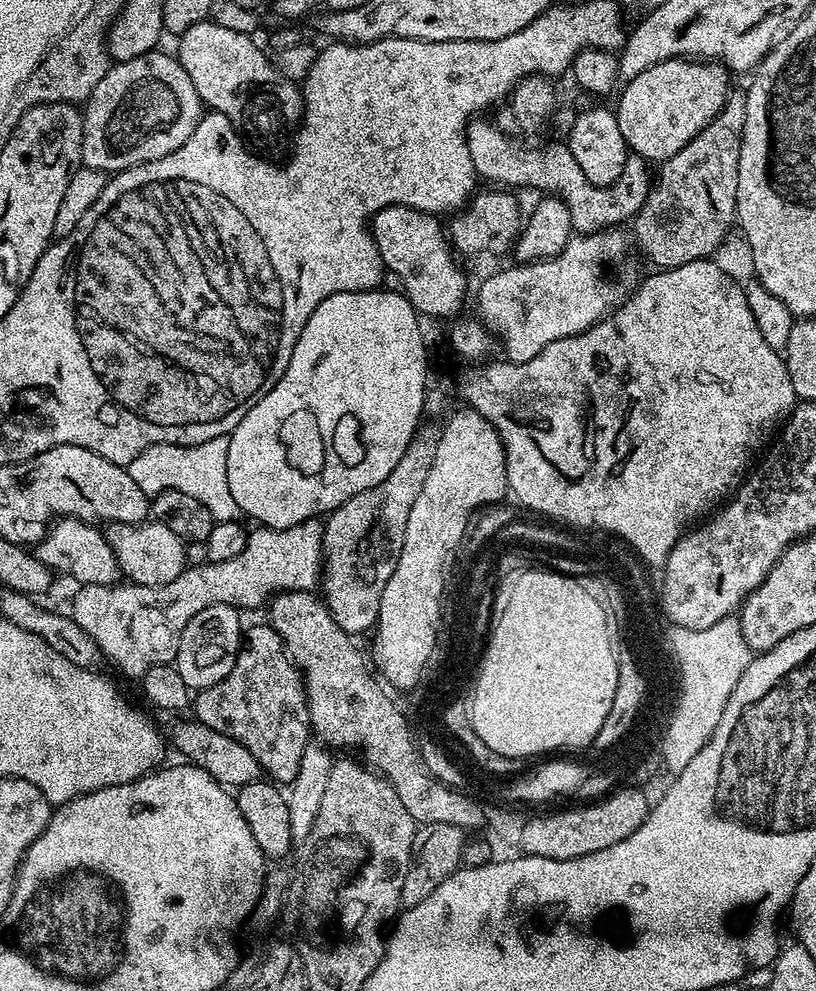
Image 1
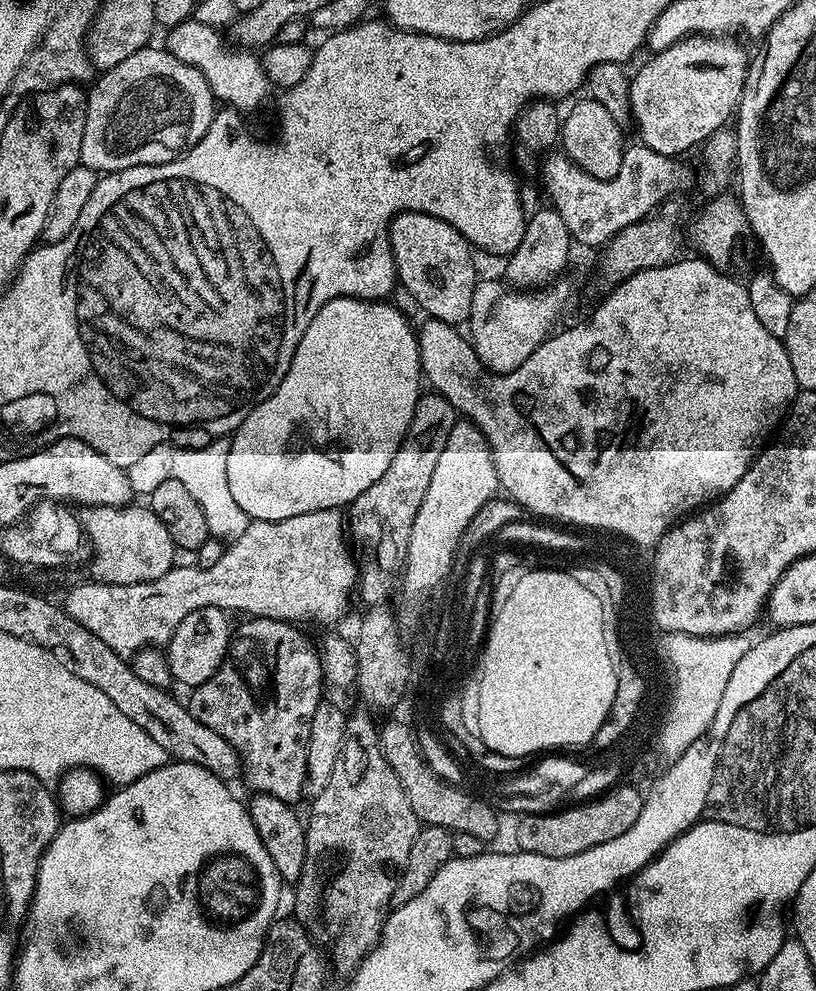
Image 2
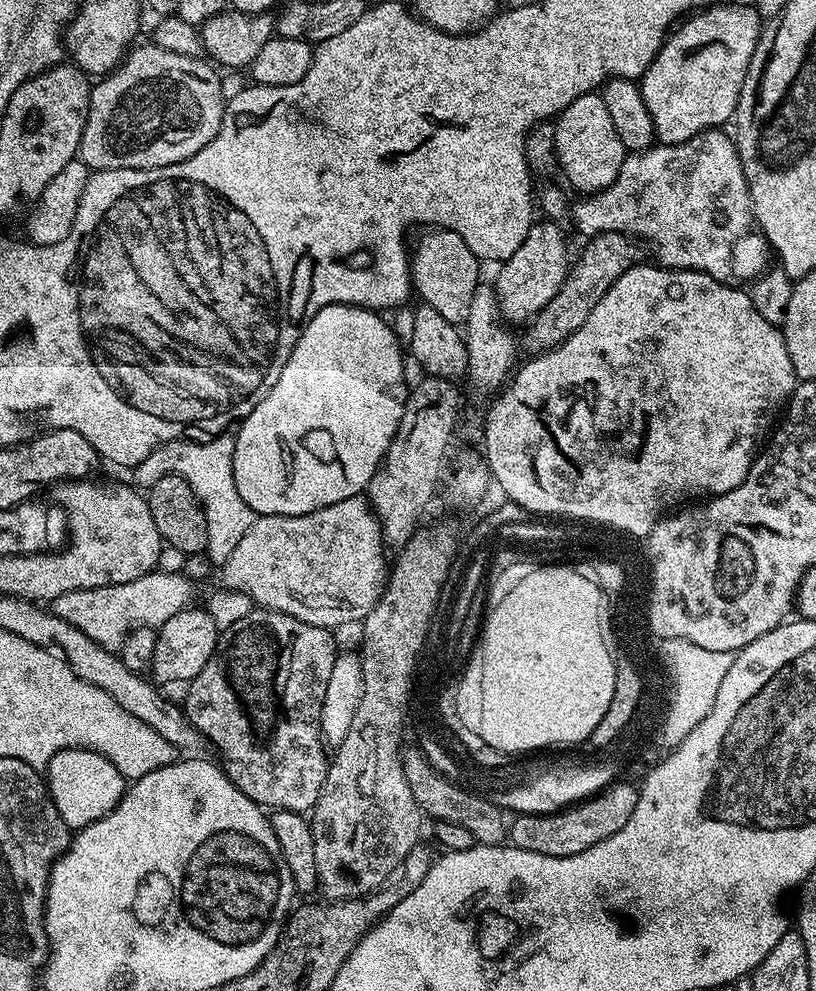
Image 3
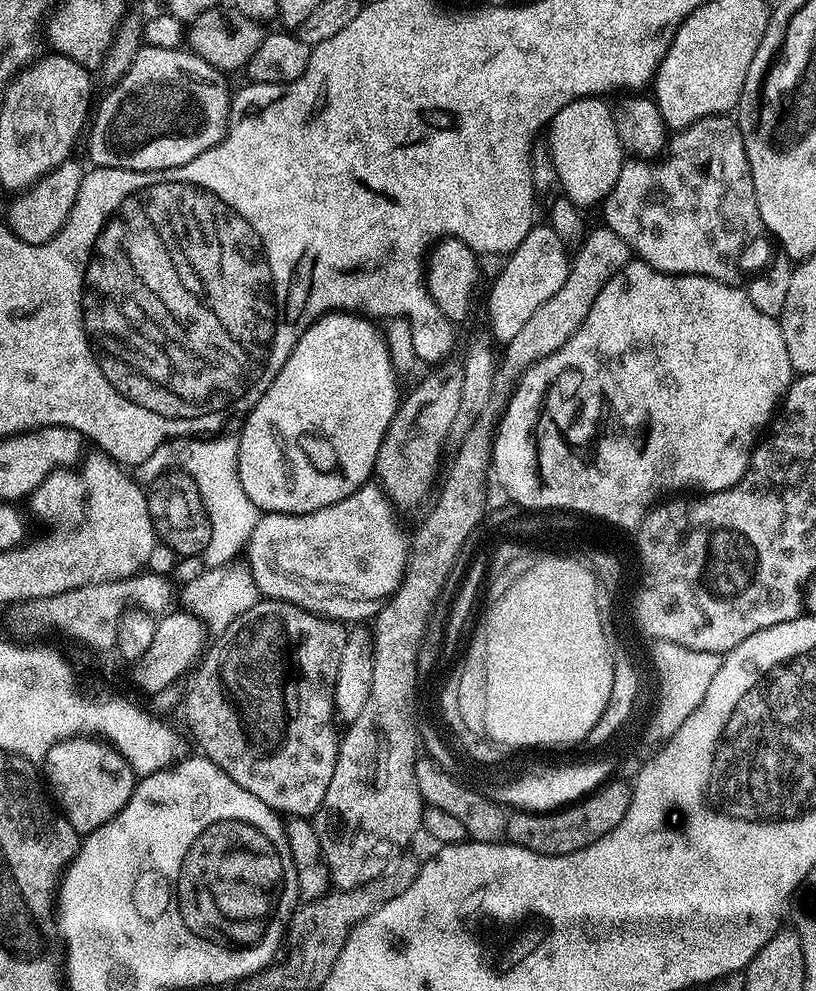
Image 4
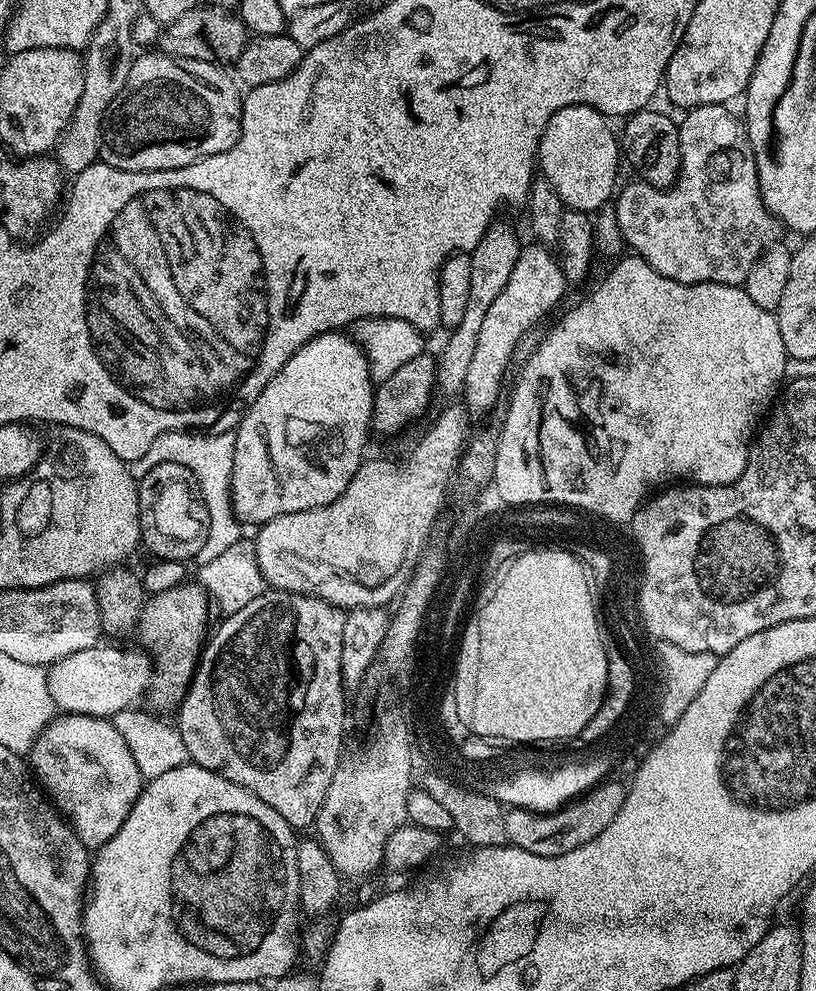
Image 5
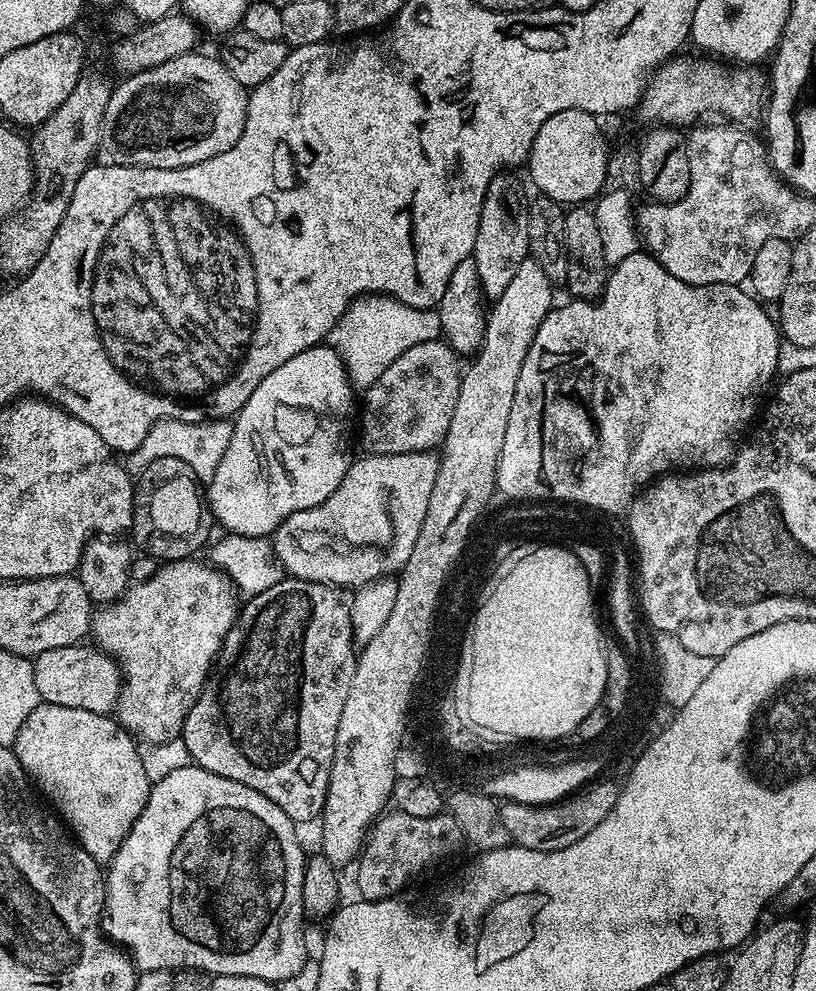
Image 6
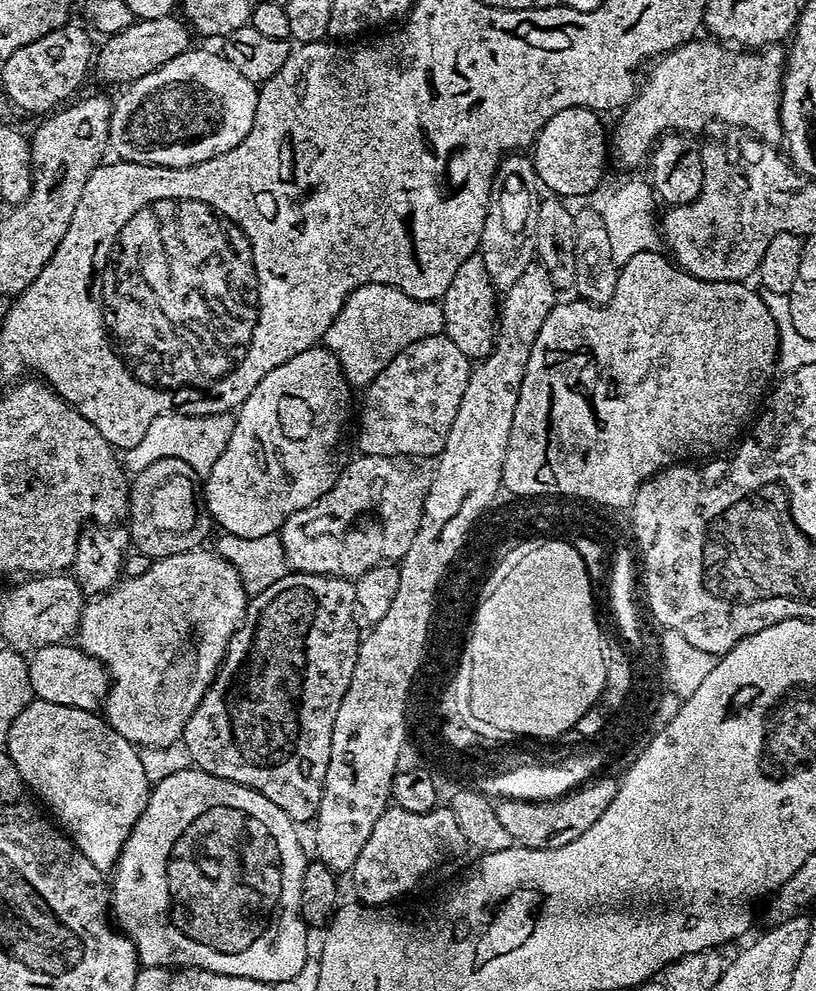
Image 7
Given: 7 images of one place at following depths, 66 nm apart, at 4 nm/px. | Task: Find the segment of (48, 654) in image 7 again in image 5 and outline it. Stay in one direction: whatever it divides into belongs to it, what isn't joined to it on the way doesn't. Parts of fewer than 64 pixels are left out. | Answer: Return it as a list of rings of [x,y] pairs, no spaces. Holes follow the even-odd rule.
[[[97,646],[90,650],[78,650],[78,654],[70,654],[57,660],[47,669],[50,698],[61,713],[73,716],[103,716],[115,718],[120,712],[127,712],[132,704],[148,687],[154,684],[154,661],[147,651],[128,648],[123,652],[120,648],[104,648]]]

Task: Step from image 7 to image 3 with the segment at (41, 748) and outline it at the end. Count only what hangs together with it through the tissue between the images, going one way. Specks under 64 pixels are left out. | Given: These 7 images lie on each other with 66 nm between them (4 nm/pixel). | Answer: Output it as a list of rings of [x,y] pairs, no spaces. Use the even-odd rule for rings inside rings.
[[[67,748],[50,758],[46,769],[48,793],[52,795],[62,822],[70,830],[79,830],[110,815],[126,791],[124,775],[95,748]]]

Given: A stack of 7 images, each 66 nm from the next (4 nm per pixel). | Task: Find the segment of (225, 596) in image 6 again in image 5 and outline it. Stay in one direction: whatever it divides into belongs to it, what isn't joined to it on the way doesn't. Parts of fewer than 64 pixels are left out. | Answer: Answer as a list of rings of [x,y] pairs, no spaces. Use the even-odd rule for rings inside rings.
[[[185,582],[149,595],[140,611],[139,647],[150,653],[154,661],[155,683],[164,687],[164,700],[172,706],[183,700],[196,674],[196,665],[210,632],[208,606],[210,608],[209,597],[195,583]]]

